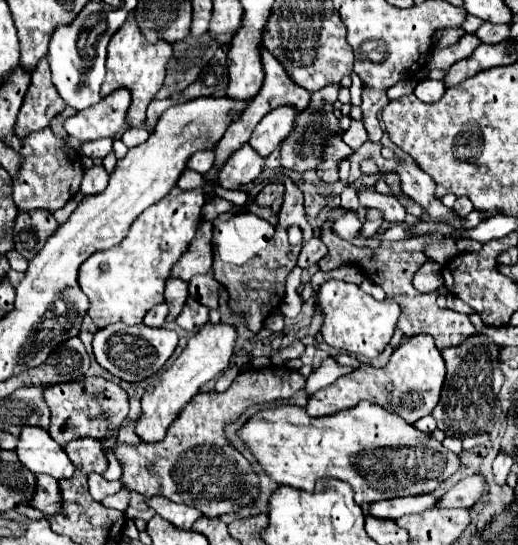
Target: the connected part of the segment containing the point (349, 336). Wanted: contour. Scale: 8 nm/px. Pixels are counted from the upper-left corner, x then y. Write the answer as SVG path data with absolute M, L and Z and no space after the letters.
M329 279L319 287L315 309L319 309L323 315L321 335L327 345L335 349L343 349L353 355L363 355L367 359L381 355L399 319L399 305L395 301L387 301L387 299L375 301L371 295L361 291L357 285L335 281L335 279Z

